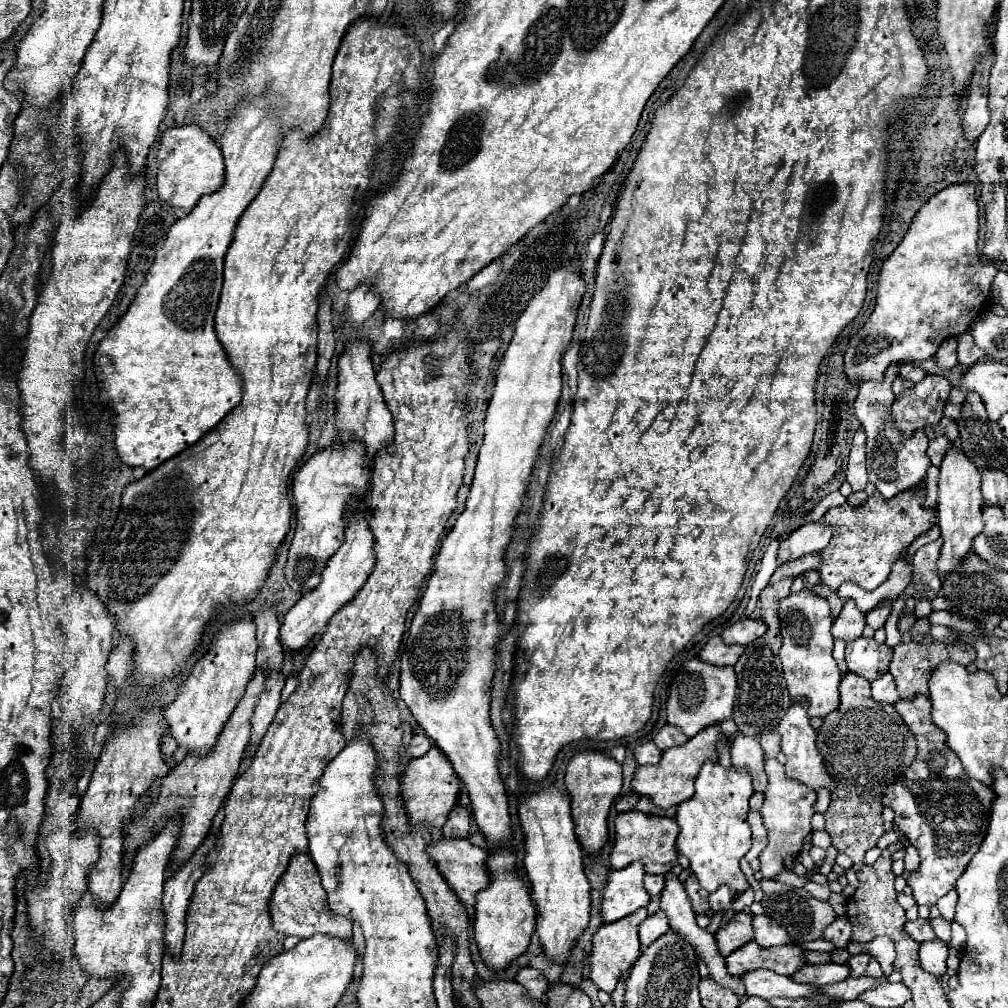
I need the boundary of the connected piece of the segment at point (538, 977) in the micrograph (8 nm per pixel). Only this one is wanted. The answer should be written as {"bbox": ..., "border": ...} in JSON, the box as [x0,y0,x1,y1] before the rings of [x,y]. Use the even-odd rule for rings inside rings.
{"bbox":[517,967,551,1003],"border":[[[523,967],[523,969],[517,973],[517,983],[521,983],[521,985],[529,991],[531,997],[539,999],[541,1003],[547,1001],[545,993],[549,991],[551,983],[547,981],[547,977],[545,977],[541,971],[537,971],[537,969],[533,969],[533,967]]]}

